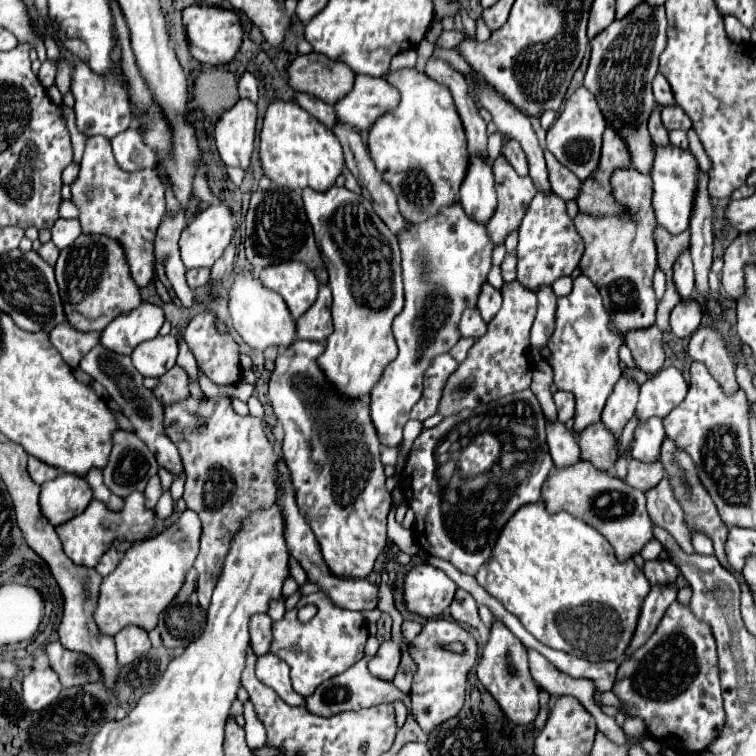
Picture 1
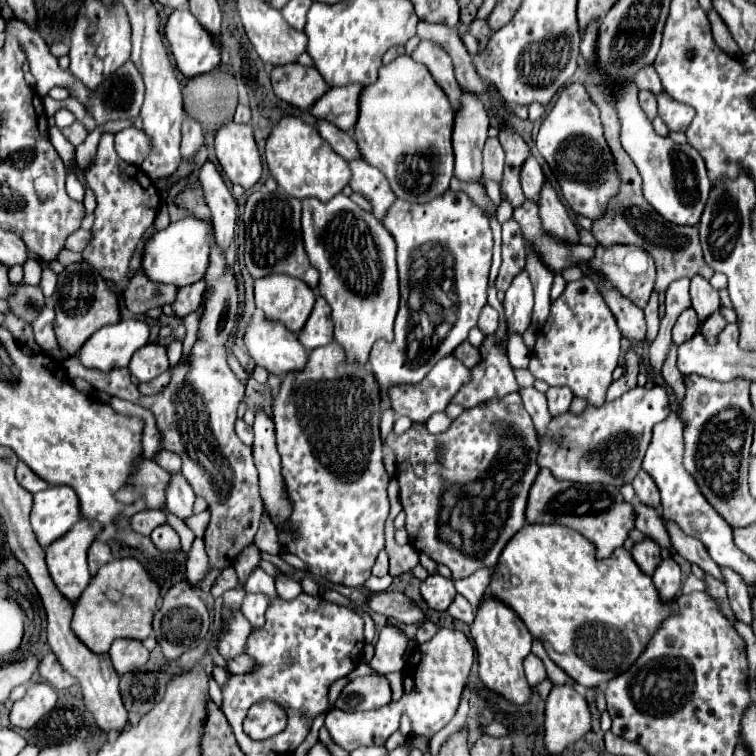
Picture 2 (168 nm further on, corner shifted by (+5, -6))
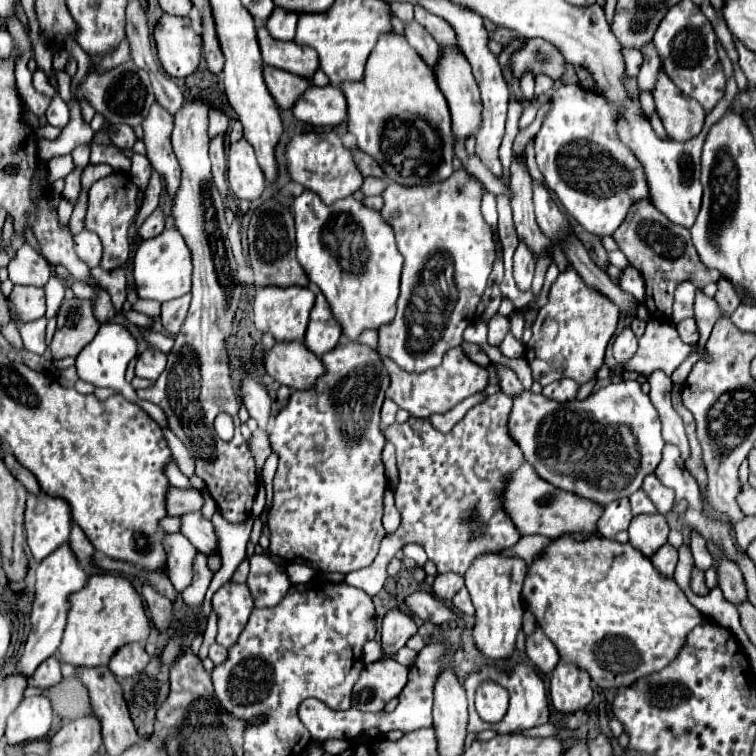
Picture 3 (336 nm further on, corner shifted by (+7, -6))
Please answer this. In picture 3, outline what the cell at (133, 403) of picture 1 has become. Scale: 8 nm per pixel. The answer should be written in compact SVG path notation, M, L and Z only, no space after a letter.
M184 514L182 518L182 534L206 556L218 554L218 538L214 532L214 524L202 514Z

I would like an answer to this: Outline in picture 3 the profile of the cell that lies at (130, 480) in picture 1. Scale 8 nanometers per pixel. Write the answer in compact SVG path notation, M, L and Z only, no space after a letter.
M170 486L168 490L168 514L182 516L188 512L200 512L204 506L204 496L198 490L180 490Z

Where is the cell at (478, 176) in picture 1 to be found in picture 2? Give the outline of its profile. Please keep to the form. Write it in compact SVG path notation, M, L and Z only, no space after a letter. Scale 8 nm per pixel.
M468 92L462 94L462 108L454 120L452 144L456 156L454 176L462 182L482 180L482 148L488 138L488 110L486 104Z

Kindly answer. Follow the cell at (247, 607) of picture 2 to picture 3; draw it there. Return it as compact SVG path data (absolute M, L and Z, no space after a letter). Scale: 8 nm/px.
M254 554L250 558L250 574L246 584L250 586L258 608L276 606L292 586L286 570L266 554Z

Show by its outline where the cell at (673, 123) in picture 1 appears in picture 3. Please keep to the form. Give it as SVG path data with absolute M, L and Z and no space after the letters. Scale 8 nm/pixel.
M664 70L658 72L658 82L652 90L656 112L668 132L668 138L674 142L688 142L702 132L706 112L694 102L694 98L686 98L674 82L666 76Z

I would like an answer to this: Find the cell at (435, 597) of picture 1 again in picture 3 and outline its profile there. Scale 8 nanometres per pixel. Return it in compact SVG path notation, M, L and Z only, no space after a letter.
M448 572L448 574L438 574L436 580L434 580L434 594L444 600L444 602L450 602L452 596L464 586L464 576L460 574L454 574L454 572Z

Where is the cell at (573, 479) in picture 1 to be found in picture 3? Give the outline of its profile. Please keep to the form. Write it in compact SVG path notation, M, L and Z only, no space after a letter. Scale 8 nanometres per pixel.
M526 462L520 466L514 476L506 478L506 490L504 490L504 510L514 522L520 536L528 534L542 534L548 538L558 538L568 532L594 532L596 522L604 512L604 506L596 502L588 502L584 498L578 498L576 494L558 490L556 486L546 484L538 474L534 474L534 468Z

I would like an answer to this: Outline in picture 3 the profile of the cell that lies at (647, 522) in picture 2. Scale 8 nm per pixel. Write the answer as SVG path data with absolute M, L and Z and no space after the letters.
M638 490L630 496L630 504L632 504L632 514L638 516L638 514L648 514L648 512L656 512L656 506L648 500L646 492L644 490Z

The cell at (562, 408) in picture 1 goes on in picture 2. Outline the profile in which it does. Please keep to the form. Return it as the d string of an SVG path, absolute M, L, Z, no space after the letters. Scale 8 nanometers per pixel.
M564 386L562 388L550 388L546 392L546 396L548 396L548 408L550 408L552 416L568 412L568 406L570 406L570 402L574 398L574 394Z

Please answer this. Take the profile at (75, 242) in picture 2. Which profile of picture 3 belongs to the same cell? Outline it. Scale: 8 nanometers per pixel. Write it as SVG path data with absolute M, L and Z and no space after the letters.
M82 230L76 238L74 238L74 248L78 258L82 258L90 268L96 268L100 264L102 258L102 244L100 238L90 232L90 230Z

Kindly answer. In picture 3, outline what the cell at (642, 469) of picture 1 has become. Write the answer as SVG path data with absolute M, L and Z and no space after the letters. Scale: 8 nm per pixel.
M650 474L644 484L642 490L650 496L650 500L654 502L654 506L658 508L660 514L668 514L674 506L674 492L668 490L668 486L662 486L662 482L658 482L658 478L654 474Z

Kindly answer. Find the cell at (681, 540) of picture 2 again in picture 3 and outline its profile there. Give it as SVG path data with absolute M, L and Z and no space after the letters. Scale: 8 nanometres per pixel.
M718 558L718 582L728 602L742 604L746 602L746 582L742 582L742 572L728 558Z

